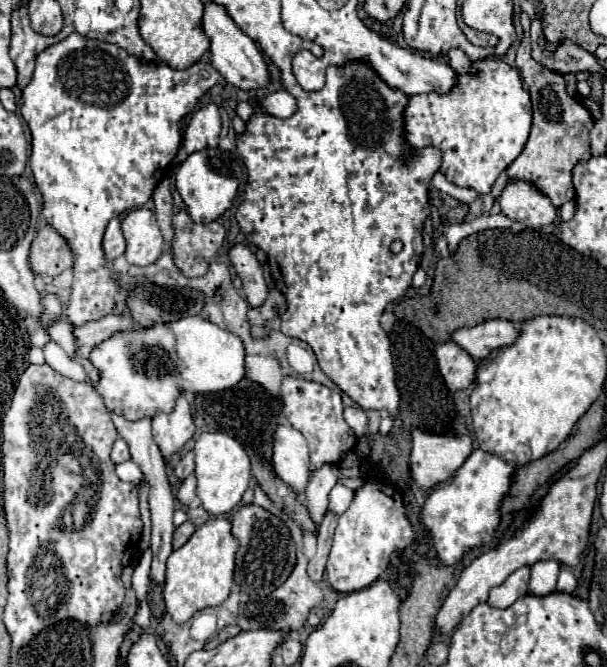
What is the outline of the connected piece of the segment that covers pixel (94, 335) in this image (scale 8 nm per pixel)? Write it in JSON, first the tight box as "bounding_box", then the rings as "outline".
{"bounding_box":[73,315,135,353],"outline":[[[109,315],[103,317],[101,321],[91,321],[89,325],[83,327],[75,327],[73,333],[77,337],[77,347],[79,353],[91,353],[99,343],[107,341],[109,337],[113,337],[115,333],[123,333],[123,331],[131,331],[135,327],[133,317],[127,315]]]}

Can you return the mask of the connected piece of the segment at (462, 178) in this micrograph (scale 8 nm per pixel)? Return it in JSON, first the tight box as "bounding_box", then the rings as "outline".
{"bounding_box":[403,57,531,195],"outline":[[[485,57],[471,63],[471,73],[457,73],[453,87],[447,93],[429,93],[429,95],[413,95],[403,111],[403,137],[407,147],[415,153],[425,147],[437,147],[441,151],[441,173],[447,181],[475,189],[485,195],[491,191],[495,179],[507,169],[523,151],[529,129],[531,129],[531,99],[529,91],[523,87],[521,75],[517,69],[509,67],[499,57]]]}

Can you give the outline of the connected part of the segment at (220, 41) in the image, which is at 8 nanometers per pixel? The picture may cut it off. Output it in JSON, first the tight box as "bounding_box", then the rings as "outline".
{"bounding_box":[203,3,271,91],"outline":[[[217,3],[205,5],[205,15],[203,15],[203,29],[207,37],[211,39],[211,65],[225,77],[227,83],[243,89],[243,91],[257,91],[265,89],[271,83],[271,73],[267,69],[267,63],[263,55],[259,53],[257,45],[253,39],[249,39],[241,29],[231,21],[231,17],[221,9]]]}

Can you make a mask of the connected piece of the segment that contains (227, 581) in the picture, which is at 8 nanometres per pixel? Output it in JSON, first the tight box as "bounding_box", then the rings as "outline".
{"bounding_box":[163,517,239,625],"outline":[[[211,517],[201,527],[197,527],[193,537],[181,549],[171,553],[167,561],[163,599],[167,613],[175,619],[175,623],[181,625],[197,611],[205,607],[217,607],[229,597],[233,587],[237,549],[239,539],[231,533],[231,521],[225,517]]]}

